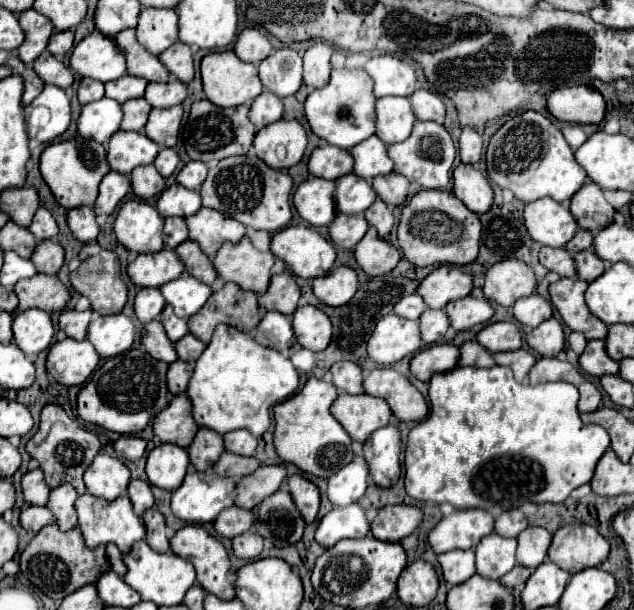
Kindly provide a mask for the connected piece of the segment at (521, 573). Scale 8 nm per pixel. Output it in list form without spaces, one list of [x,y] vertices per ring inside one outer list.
[[[516,565],[516,567],[514,567],[510,573],[506,573],[506,577],[502,577],[500,581],[502,581],[502,585],[508,585],[510,589],[514,589],[514,587],[524,585],[530,575],[532,575],[532,569],[522,567],[522,565]]]

